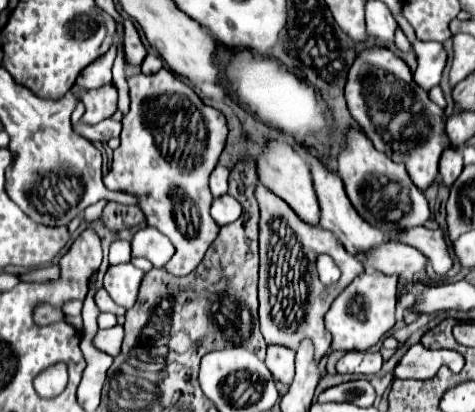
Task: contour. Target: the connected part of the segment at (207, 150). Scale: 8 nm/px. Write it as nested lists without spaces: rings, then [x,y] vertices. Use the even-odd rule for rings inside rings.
[[[165,67],[155,75],[137,73],[127,83],[131,109],[123,117],[121,145],[113,153],[113,167],[103,177],[103,183],[109,191],[137,197],[147,225],[167,235],[177,249],[175,263],[167,263],[163,269],[175,277],[185,277],[197,269],[205,251],[219,235],[219,225],[209,215],[213,201],[209,175],[225,145],[225,117],[217,109],[207,107],[189,85]],[[175,149],[181,149],[181,159]],[[183,203],[191,203],[191,215],[183,217],[185,229],[181,229],[177,215],[177,205]]]

